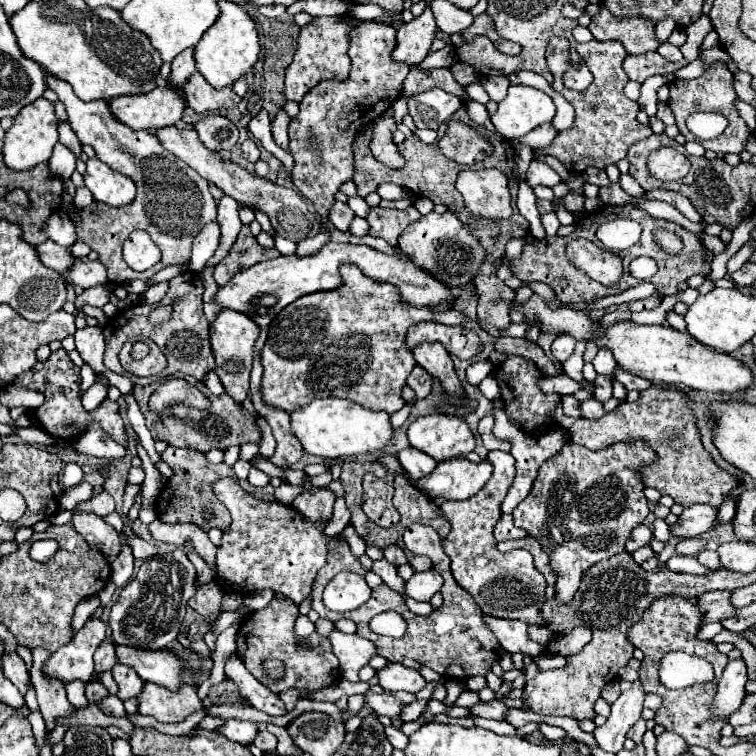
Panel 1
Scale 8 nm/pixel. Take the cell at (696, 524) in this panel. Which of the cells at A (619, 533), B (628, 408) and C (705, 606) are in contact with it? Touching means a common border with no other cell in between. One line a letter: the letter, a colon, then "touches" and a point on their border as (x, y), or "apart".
A: apart
B: touches (703, 503)
C: apart

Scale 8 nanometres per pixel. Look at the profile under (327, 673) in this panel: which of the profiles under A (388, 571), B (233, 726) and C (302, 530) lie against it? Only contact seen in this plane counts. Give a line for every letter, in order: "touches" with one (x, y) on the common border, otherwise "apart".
A: apart
B: apart
C: touches (291, 600)

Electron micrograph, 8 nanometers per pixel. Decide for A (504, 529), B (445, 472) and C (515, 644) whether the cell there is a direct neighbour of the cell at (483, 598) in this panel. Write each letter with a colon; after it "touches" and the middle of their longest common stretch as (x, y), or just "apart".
A: touches (494, 528)
B: touches (479, 489)
C: touches (506, 618)

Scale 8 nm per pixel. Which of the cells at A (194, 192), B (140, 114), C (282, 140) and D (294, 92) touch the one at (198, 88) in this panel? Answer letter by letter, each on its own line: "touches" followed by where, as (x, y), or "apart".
A: apart
B: touches (184, 96)
C: apart
D: apart

